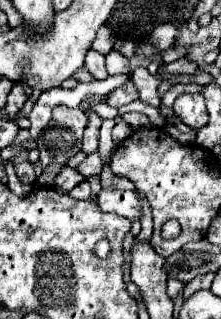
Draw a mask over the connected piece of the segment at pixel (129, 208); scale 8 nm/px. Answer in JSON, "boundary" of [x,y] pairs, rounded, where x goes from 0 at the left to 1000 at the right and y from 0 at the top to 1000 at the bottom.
{"boundary":[[[457,596],[439,614],[439,639],[466,665],[511,665],[557,683],[629,690],[638,683],[638,633],[620,602],[593,596]]]}

